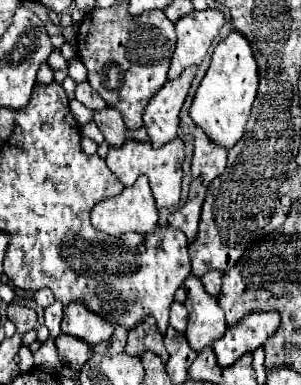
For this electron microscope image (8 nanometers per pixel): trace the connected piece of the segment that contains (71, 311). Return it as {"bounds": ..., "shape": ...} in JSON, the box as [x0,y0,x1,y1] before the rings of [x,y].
{"bounds":[61,301,113,345],"shape":[[[83,301],[69,303],[65,307],[65,317],[61,323],[61,331],[73,337],[79,337],[87,341],[89,345],[95,345],[99,341],[105,341],[113,335],[113,325],[103,319],[101,315],[95,315],[95,311],[87,309]]]}

